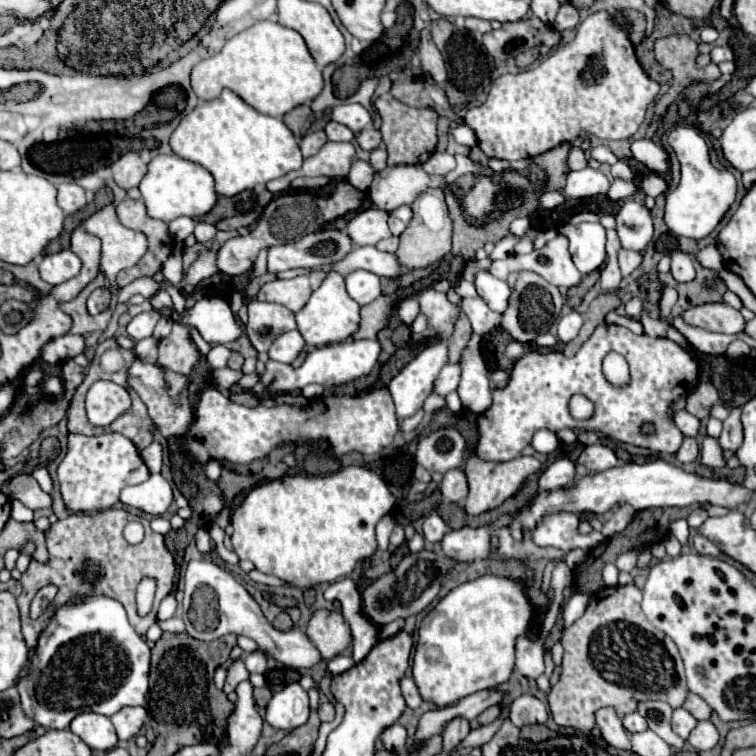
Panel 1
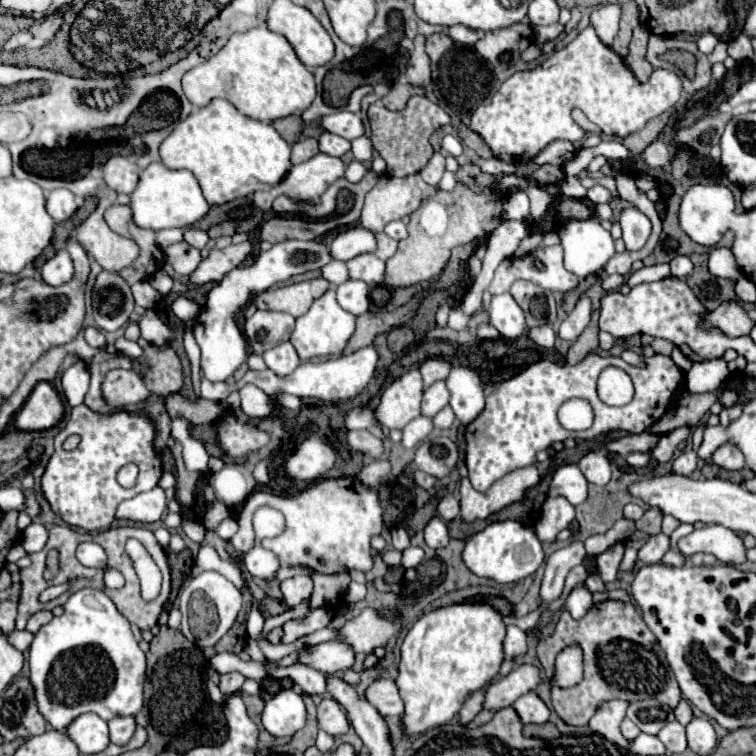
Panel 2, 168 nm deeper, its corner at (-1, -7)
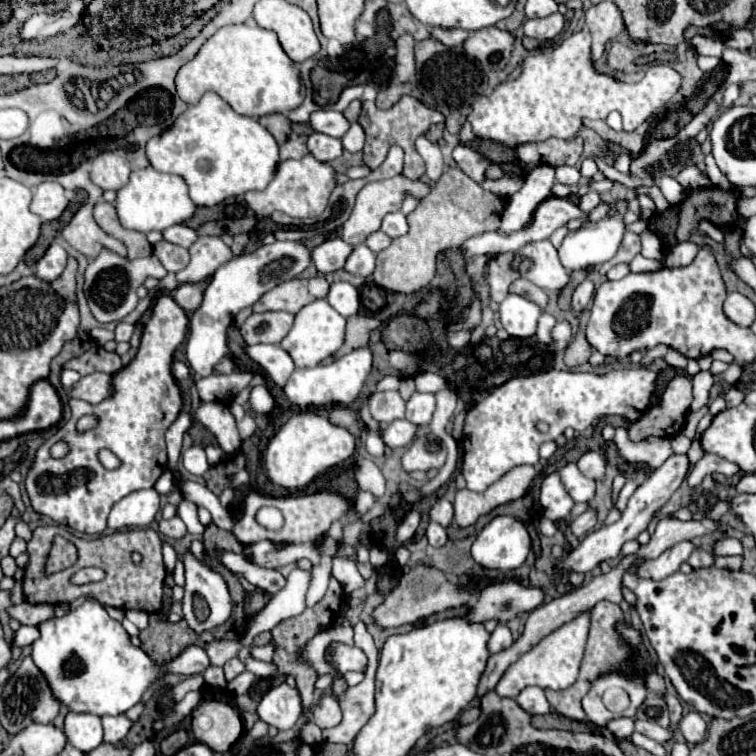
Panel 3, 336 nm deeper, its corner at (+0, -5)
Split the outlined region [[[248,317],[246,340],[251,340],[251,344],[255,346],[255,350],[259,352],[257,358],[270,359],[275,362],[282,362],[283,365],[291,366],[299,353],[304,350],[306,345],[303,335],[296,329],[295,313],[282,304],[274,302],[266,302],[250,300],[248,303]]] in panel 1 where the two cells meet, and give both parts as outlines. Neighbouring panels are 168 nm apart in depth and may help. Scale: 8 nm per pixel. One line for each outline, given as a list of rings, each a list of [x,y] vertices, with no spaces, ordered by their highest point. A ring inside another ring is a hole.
[[[258,299],[250,300],[248,308],[249,322],[246,324],[247,332],[245,338],[246,340],[251,340],[251,344],[253,344],[255,350],[259,352],[259,354],[256,355],[257,358],[265,359],[267,358],[271,344],[273,344],[276,338],[279,338],[279,336],[285,332],[296,329],[295,313],[291,312],[289,308],[286,308],[286,306],[282,304],[259,301]]]
[[[294,329],[285,332],[273,341],[269,348],[267,359],[291,366],[295,358],[299,356],[299,353],[304,350],[305,345],[305,339],[303,339],[303,335],[299,333],[299,330]]]

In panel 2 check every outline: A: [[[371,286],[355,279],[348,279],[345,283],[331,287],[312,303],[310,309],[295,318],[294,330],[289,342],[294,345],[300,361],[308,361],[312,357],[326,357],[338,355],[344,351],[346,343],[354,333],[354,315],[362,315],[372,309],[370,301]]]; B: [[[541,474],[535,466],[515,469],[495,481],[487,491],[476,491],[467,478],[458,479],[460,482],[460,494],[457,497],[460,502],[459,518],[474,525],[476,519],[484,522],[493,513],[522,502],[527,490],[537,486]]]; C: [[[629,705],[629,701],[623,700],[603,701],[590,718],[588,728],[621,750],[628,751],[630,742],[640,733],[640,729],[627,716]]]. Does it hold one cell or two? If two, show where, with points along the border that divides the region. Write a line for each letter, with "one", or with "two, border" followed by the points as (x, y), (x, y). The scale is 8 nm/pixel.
A: two, border (334, 287), (337, 302), (353, 315)
B: one
C: two, border (626, 715), (619, 724), (619, 729), (629, 742)

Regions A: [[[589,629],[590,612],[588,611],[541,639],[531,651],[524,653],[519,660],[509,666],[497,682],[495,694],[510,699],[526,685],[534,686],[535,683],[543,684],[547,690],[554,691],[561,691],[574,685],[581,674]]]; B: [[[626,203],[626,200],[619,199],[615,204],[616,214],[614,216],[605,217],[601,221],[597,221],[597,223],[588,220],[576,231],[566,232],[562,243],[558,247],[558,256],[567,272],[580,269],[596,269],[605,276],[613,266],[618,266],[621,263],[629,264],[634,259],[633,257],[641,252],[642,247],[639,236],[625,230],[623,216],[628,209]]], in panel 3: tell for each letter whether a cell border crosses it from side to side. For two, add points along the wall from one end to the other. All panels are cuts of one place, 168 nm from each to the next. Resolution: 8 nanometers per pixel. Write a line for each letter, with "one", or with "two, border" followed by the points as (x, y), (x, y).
A: one
B: two, border (626, 232), (621, 237), (616, 252), (609, 260), (603, 262), (596, 269)

